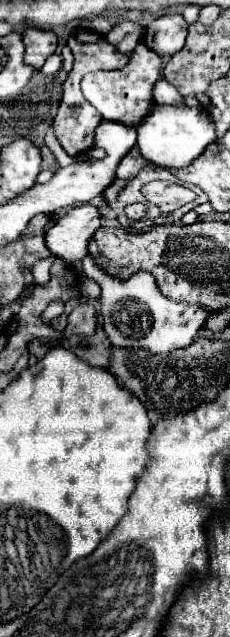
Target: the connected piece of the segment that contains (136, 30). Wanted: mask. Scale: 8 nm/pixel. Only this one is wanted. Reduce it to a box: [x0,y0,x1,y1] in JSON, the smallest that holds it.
[105,21,143,55]

